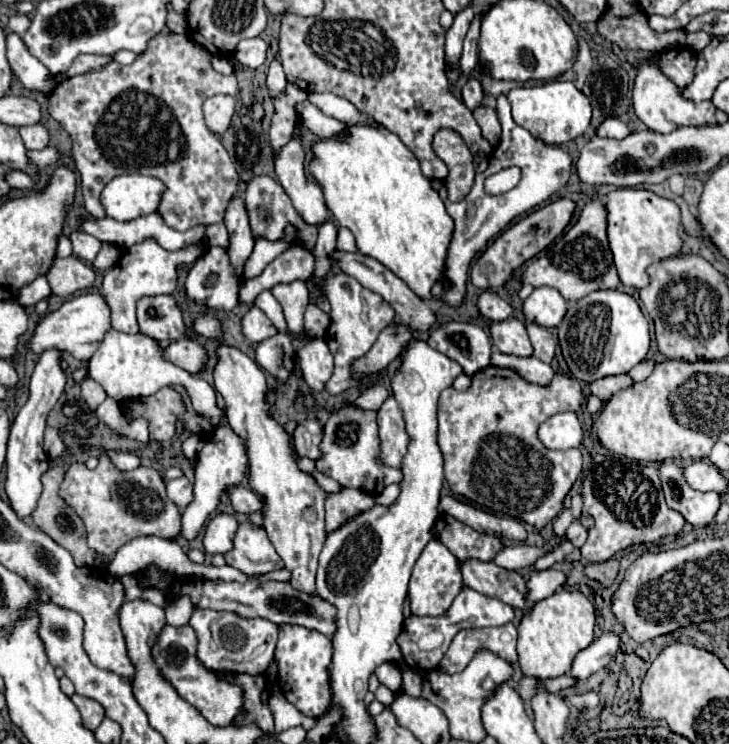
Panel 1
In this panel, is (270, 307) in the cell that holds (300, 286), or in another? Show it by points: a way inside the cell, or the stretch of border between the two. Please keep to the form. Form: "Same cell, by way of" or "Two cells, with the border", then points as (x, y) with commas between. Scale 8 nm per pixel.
Two cells, with the border (271, 290), (271, 293), (275, 296), (275, 299), (277, 299), (277, 301), (281, 304), (284, 313), (284, 318), (286, 319), (288, 332)

